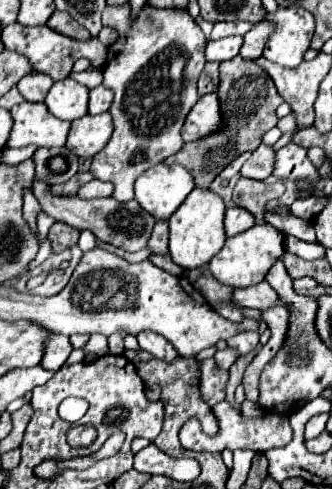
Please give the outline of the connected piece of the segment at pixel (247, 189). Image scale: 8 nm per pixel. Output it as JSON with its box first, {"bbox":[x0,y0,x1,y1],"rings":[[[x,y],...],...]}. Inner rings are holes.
{"bbox":[232,178,284,224],"rings":[[[240,178],[234,186],[234,196],[232,202],[238,206],[248,208],[254,216],[256,222],[262,224],[262,212],[266,210],[266,204],[278,196],[282,196],[284,192],[284,184],[276,182],[276,184],[264,184],[258,180],[250,180],[250,178]]]}

